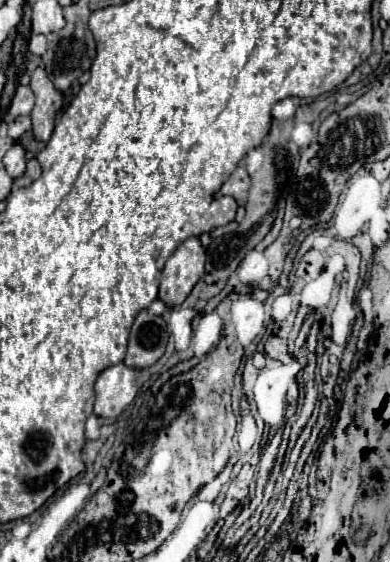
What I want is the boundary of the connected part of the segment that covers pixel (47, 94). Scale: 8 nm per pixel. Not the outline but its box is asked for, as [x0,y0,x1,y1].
[30,68,64,142]

